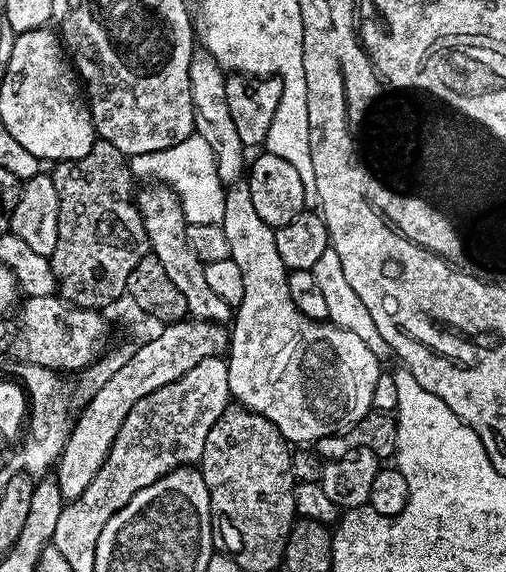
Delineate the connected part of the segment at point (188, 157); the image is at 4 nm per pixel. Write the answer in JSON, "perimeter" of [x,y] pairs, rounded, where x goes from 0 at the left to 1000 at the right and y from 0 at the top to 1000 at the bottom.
{"perimeter":[[[387,229],[362,243],[362,250],[346,250],[346,257],[291,264],[291,271],[267,271],[253,276],[253,283],[265,311],[279,315],[281,309],[287,320],[316,320],[340,336],[362,362],[368,393],[437,392],[447,325],[439,323],[425,299],[425,271],[417,271],[417,257]]]}

